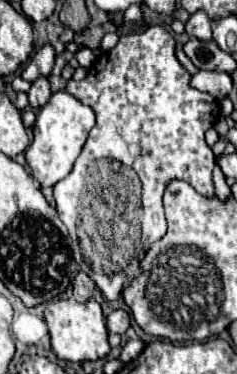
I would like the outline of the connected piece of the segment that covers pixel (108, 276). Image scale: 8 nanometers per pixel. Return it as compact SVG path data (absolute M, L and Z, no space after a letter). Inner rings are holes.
M150 26L150 28L146 28L144 32L120 36L120 42L118 42L112 50L108 50L108 52L104 52L100 58L96 58L96 62L90 66L88 76L86 76L84 80L80 80L80 82L68 80L68 84L66 84L66 90L68 90L72 96L76 96L82 104L86 104L86 106L90 106L90 108L94 110L94 114L96 114L96 124L94 124L94 128L90 130L88 140L86 140L82 152L80 152L80 156L78 156L78 160L76 160L72 172L70 172L64 180L60 180L60 182L54 186L54 200L56 200L56 210L58 210L60 220L62 220L64 224L72 224L72 222L78 224L78 240L80 240L80 246L82 246L82 255L78 252L73 252L72 258L74 258L74 261L79 265L80 270L86 272L92 280L96 282L96 286L102 290L102 294L104 294L108 300L120 298L122 286L126 286L134 276L140 274L140 260L138 260L140 254L144 254L144 250L148 248L150 242L154 242L156 238L162 236L162 230L166 232L166 218L164 218L164 210L162 210L162 194L164 194L164 186L166 186L168 180L172 180L172 178L186 180L196 192L200 192L200 194L204 194L204 196L214 196L212 168L214 168L216 158L214 158L214 152L208 148L208 144L204 142L204 132L210 130L210 128L216 124L216 120L218 120L218 116L220 116L220 106L218 106L218 100L212 98L210 94L200 92L200 90L194 90L194 88L188 86L190 74L188 74L188 72L182 68L182 64L178 62L178 58L176 58L176 54L174 54L174 46L176 46L176 42L174 42L172 34L170 34L168 30L164 30L162 26ZM128 168L130 168L130 172L136 174L136 180L140 180L140 192L138 192L138 186L126 186L126 184L122 186L122 182L124 182L124 180L130 180L130 176L132 176L132 174L128 174ZM140 224L146 224L146 232L142 232L142 236L144 236L144 250L142 250Z

